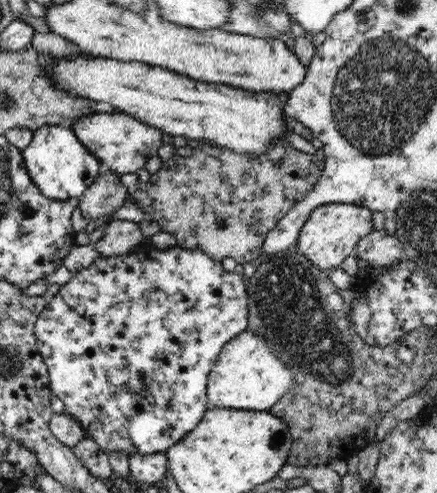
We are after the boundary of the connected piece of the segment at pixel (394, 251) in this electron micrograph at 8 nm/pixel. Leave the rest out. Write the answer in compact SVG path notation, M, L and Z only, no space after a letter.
M383 229L364 236L354 254L364 259L368 266L390 267L404 258L404 248L396 235L392 236Z

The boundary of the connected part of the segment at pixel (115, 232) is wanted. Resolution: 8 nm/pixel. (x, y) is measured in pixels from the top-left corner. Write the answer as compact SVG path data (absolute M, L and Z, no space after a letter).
M116 220L106 226L104 234L93 243L98 258L131 254L134 247L146 241L134 221Z

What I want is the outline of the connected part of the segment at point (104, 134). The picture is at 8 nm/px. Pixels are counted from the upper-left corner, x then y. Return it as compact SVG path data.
M113 111L84 113L66 125L94 158L110 166L117 174L138 172L152 156L157 155L160 146L167 141L159 130L138 122L136 118Z

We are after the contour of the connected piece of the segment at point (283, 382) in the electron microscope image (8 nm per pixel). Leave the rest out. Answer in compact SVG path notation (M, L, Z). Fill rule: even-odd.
M245 331L222 347L209 374L207 395L212 407L268 410L288 392L290 385L290 370L282 359L278 358L264 338Z

